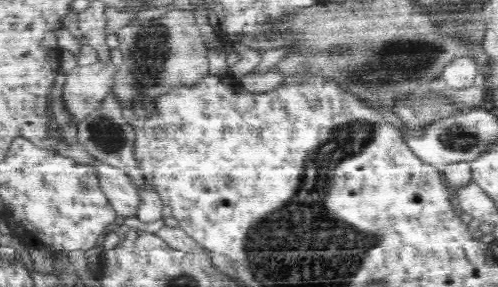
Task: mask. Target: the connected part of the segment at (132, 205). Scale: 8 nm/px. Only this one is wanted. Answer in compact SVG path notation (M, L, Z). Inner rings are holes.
M94 159L91 164L97 170L97 179L102 192L120 216L135 216L140 204L139 189L130 177L115 166Z

